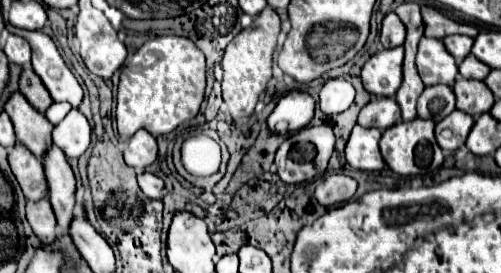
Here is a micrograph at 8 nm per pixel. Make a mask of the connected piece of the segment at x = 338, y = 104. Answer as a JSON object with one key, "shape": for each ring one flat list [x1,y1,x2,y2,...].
{"shape":[[328,80,320,90,320,110,324,114,340,114,354,102,354,86,348,80]]}

